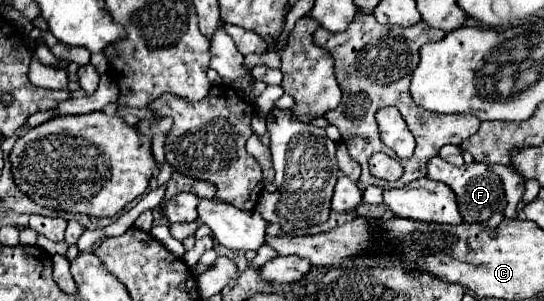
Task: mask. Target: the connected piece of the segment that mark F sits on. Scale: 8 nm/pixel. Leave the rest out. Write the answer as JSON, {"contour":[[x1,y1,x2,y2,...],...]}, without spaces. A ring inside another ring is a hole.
{"contour":[[439,156,429,160,429,178,445,182,457,196,457,206,465,222,487,222,495,212,503,212,507,208,507,198,503,190,503,182,497,174,493,174,487,164,465,164,465,166,453,166]]}

